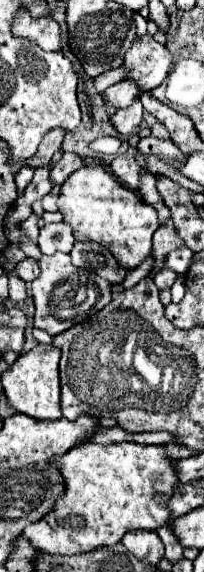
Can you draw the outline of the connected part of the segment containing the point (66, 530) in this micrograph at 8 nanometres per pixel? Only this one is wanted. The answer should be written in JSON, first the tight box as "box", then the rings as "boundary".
{"box":[23,442,179,556],"boundary":[[[85,442],[69,450],[69,454],[53,458],[53,464],[65,478],[65,496],[57,500],[57,508],[49,516],[29,524],[23,532],[35,548],[47,554],[73,556],[95,552],[121,542],[127,532],[157,530],[171,518],[169,498],[179,478],[163,446],[131,442],[101,446]]]}

